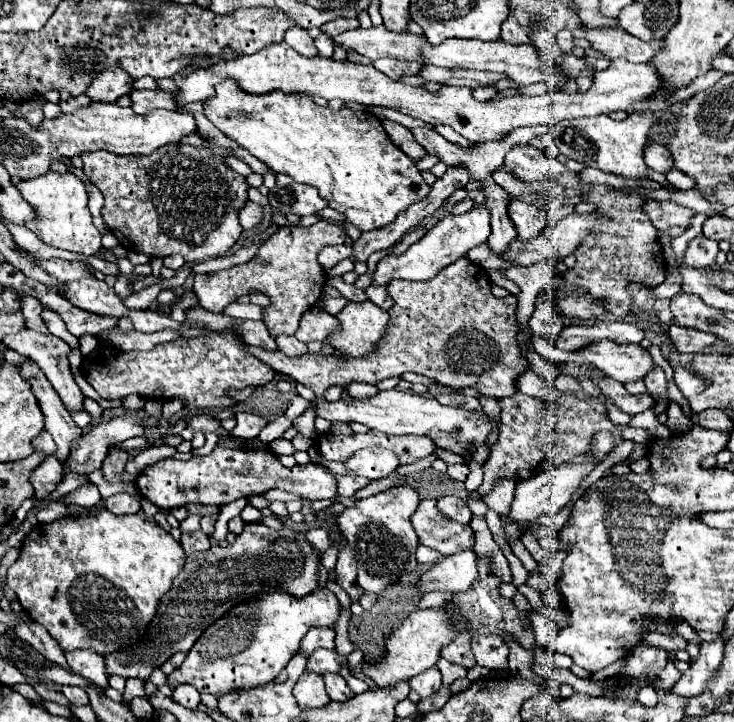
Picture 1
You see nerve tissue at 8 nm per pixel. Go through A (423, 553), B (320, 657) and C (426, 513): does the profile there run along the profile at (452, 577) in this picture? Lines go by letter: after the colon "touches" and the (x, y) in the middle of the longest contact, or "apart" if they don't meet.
A: touches (434, 563)
B: apart
C: touches (456, 552)

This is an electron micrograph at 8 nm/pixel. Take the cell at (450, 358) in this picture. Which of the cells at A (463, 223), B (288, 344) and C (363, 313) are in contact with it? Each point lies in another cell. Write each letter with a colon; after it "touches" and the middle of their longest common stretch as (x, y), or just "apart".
A: touches (428, 278)
B: touches (290, 355)
C: touches (378, 342)

